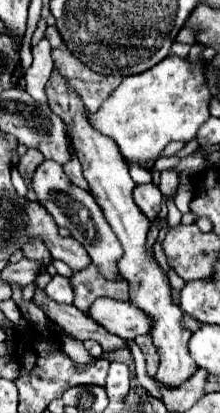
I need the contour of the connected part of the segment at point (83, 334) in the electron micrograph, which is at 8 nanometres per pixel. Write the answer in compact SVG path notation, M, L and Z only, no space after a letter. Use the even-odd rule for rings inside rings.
M35 285L33 303L39 305L39 309L43 309L43 313L47 315L47 319L51 323L55 323L59 329L63 329L73 339L79 339L79 341L93 339L103 347L103 351L125 347L125 341L121 337L105 333L105 329L101 329L101 325L97 325L93 319L85 317L85 313L81 313L75 305L61 305L61 303L49 299L49 295L43 289L39 289L37 285Z

